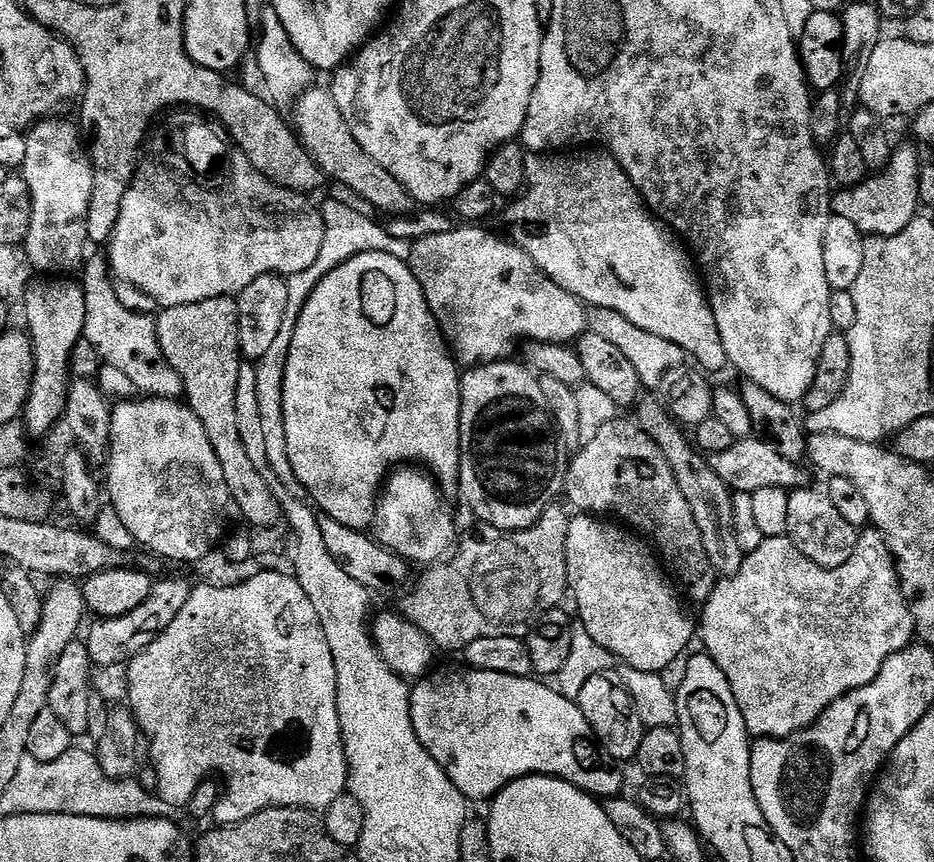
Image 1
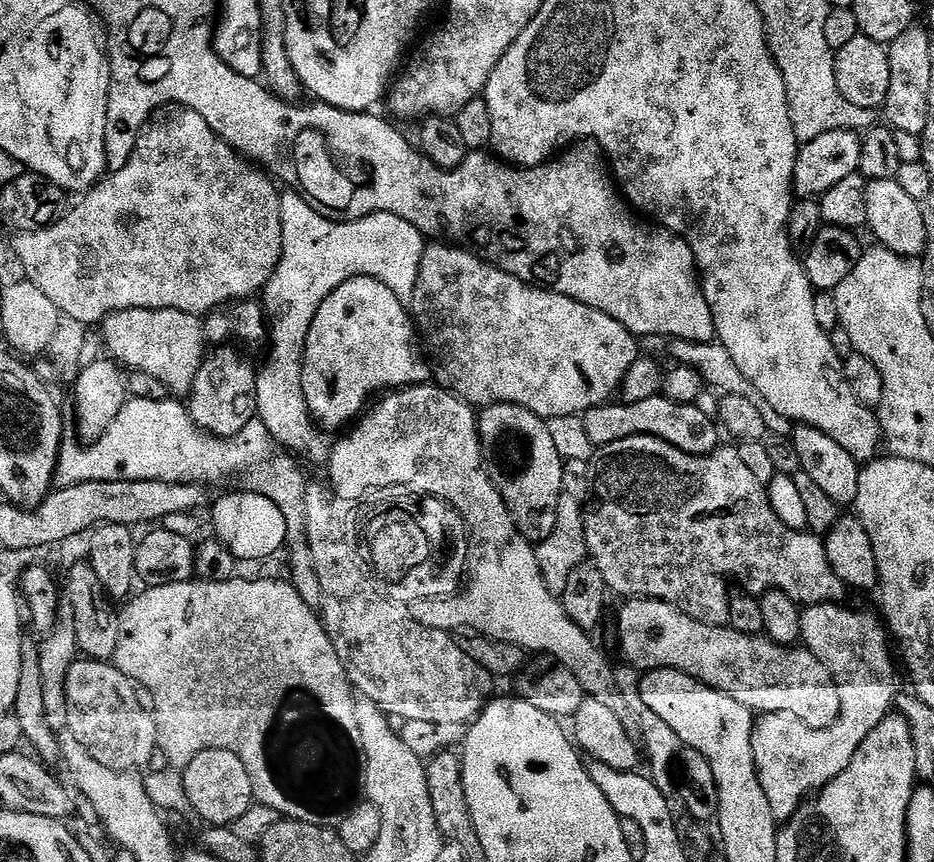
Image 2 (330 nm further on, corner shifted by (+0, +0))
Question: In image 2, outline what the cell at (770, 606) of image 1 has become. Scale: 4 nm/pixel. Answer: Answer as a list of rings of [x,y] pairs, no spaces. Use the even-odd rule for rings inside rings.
[[[844,602],[809,604],[800,613],[803,647],[819,656],[840,691],[842,706],[836,721],[825,728],[811,728],[785,712],[765,712],[752,726],[758,782],[778,822],[789,820],[805,800],[838,778],[850,766],[850,758],[858,754],[858,746],[862,746],[866,734],[894,708],[898,689],[896,668],[888,649],[890,633],[877,613],[876,617],[872,612],[846,605]]]

